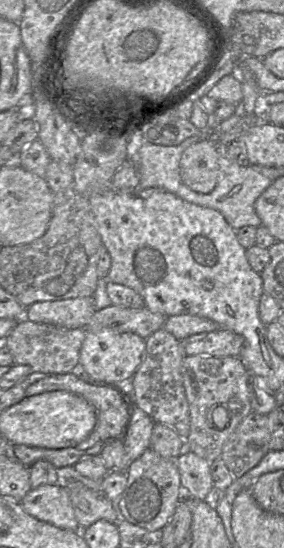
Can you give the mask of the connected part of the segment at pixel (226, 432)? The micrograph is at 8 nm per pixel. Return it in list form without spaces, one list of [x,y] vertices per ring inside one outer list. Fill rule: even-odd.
[[[194,355],[184,356],[181,375],[190,415],[190,432],[184,440],[185,449],[211,463],[221,456],[226,440],[242,419],[252,412],[247,384],[248,369],[240,357]],[[219,405],[228,410],[225,418],[228,426],[222,430],[216,429],[212,420],[212,412]]]

